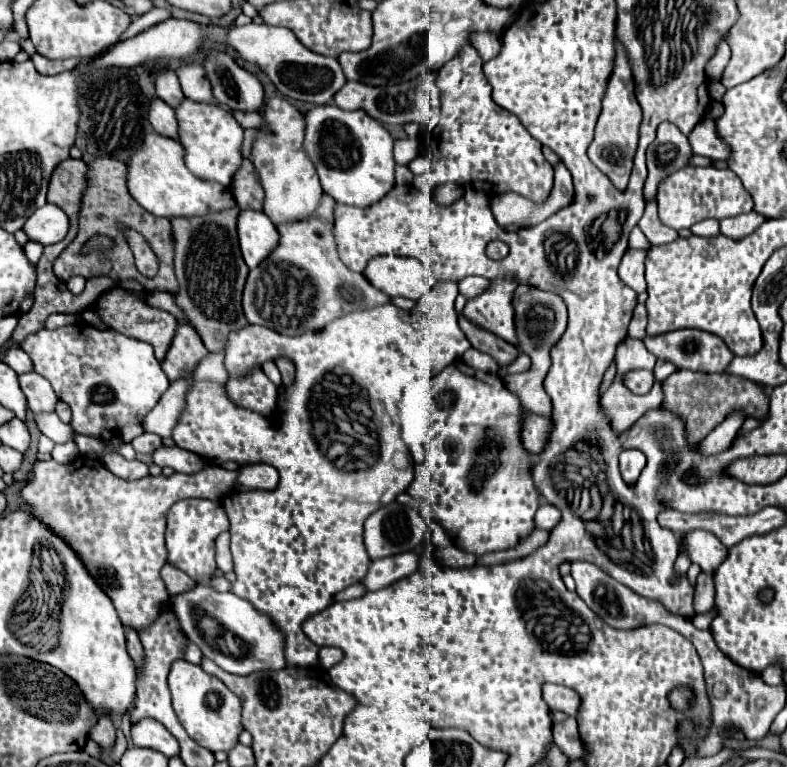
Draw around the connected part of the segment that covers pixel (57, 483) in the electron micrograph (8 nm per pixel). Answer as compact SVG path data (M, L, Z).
M79 455L69 465L53 459L35 461L31 477L21 489L21 499L29 505L35 519L43 521L59 539L69 543L89 575L113 601L121 623L139 631L157 617L159 607L169 599L159 575L167 561L165 515L169 507L191 497L219 501L233 491L235 479L237 471L209 465L191 475L147 475L137 481L125 481L113 475L101 459Z

